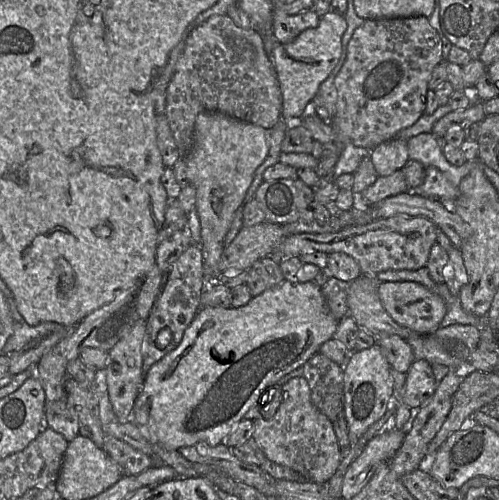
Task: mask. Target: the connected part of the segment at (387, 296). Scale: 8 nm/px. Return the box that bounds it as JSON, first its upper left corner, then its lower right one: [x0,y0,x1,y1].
[378,282,446,335]

